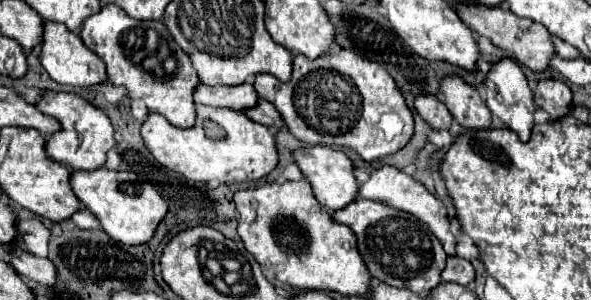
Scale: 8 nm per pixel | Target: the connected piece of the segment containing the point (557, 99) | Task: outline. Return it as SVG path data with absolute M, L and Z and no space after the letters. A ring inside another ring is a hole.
M541 80L535 90L535 104L549 112L551 120L561 120L573 106L573 94L561 80Z

